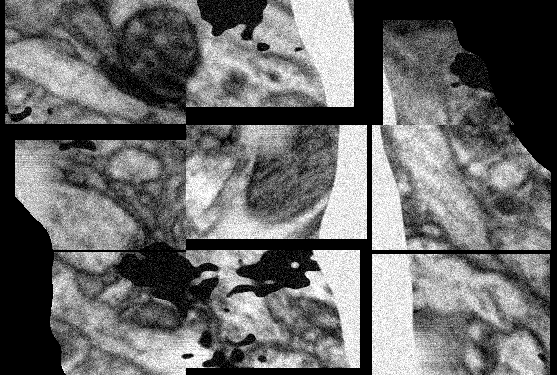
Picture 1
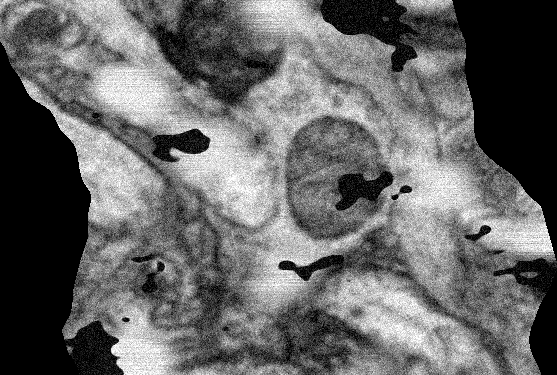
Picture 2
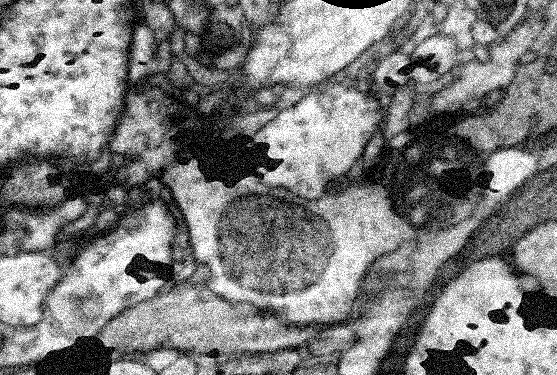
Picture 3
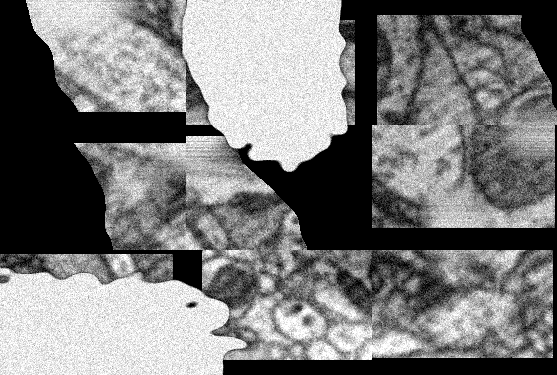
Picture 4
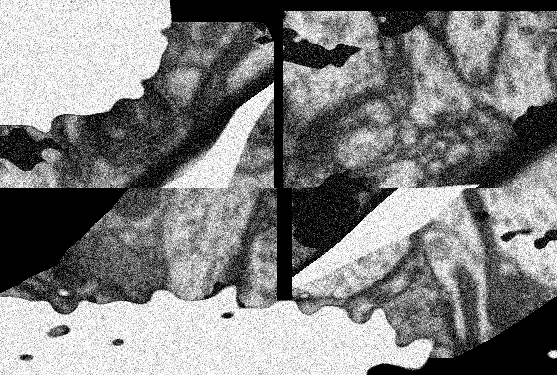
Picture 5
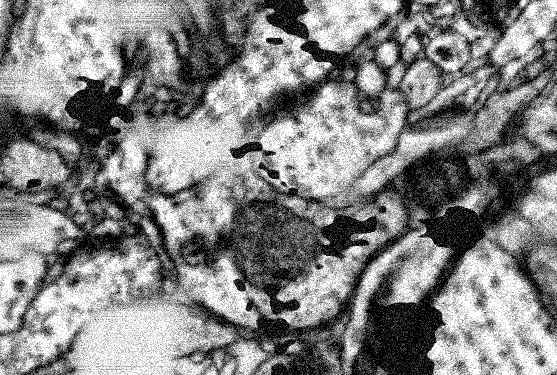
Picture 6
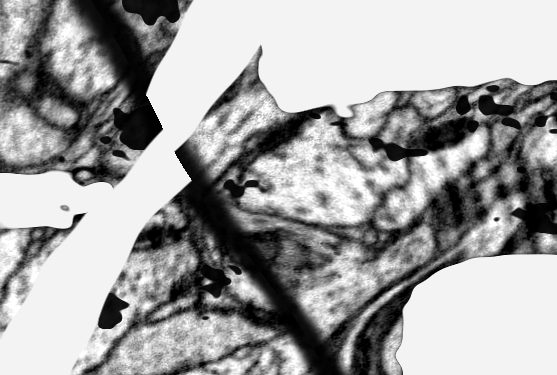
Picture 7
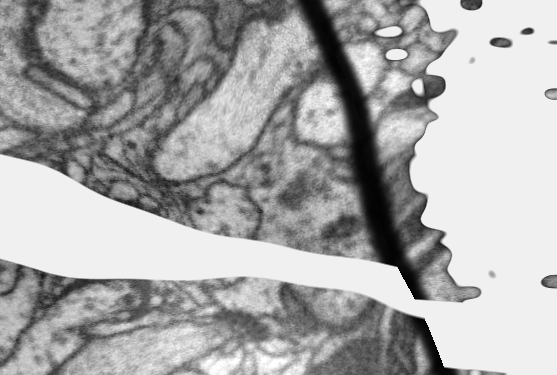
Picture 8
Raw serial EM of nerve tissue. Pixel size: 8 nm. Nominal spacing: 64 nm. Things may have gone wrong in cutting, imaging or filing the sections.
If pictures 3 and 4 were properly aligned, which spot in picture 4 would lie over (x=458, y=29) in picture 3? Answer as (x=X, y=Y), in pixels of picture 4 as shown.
(x=268, y=312)

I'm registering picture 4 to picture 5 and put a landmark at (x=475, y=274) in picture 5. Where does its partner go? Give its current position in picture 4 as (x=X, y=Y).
(x=222, y=166)

